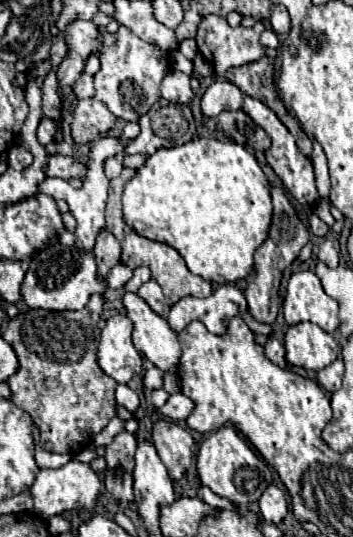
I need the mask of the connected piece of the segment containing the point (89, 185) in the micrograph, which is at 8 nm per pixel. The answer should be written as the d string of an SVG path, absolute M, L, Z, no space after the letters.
M103 135L101 139L93 141L91 143L91 149L89 149L89 159L87 159L87 173L85 173L85 181L83 181L83 187L81 189L74 189L69 183L60 178L47 177L41 185L39 185L39 191L45 193L45 195L51 195L53 199L65 199L67 205L69 205L69 211L73 213L75 221L77 221L77 229L75 229L75 235L77 235L77 247L81 249L93 249L95 245L95 237L99 235L99 231L105 229L105 203L107 203L107 189L109 189L109 179L105 177L103 173L103 165L105 165L105 159L113 157L113 155L119 155L125 151L125 143L121 137L115 137L115 135Z

